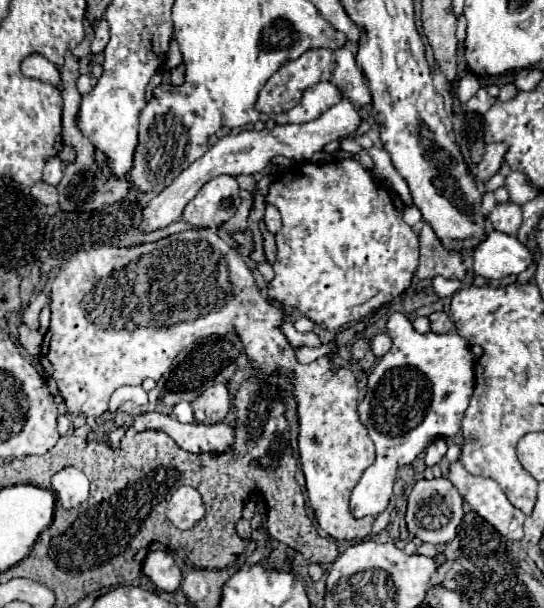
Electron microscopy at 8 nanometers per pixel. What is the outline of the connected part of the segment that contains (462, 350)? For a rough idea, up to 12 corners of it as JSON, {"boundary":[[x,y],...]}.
{"boundary":[[400,312],[358,406],[376,462],[352,492],[378,516],[396,468],[454,436],[474,390],[460,334]]}

